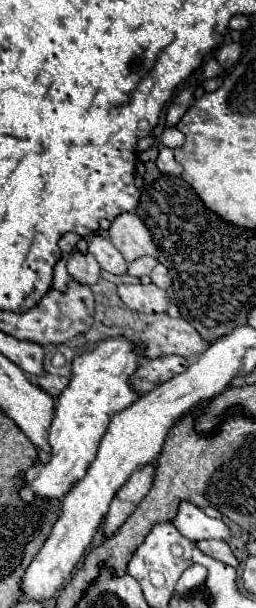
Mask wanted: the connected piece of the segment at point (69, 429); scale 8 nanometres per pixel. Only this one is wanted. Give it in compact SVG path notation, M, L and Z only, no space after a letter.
M112 337L96 343L92 351L80 353L72 363L70 385L58 395L56 415L48 429L48 443L52 457L48 463L36 461L24 473L24 485L18 489L18 497L26 503L34 499L58 499L62 501L66 493L86 475L86 469L96 457L98 445L108 429L110 419L130 407L138 399L138 393L130 389L128 377L136 371L140 361L140 351L124 337Z

